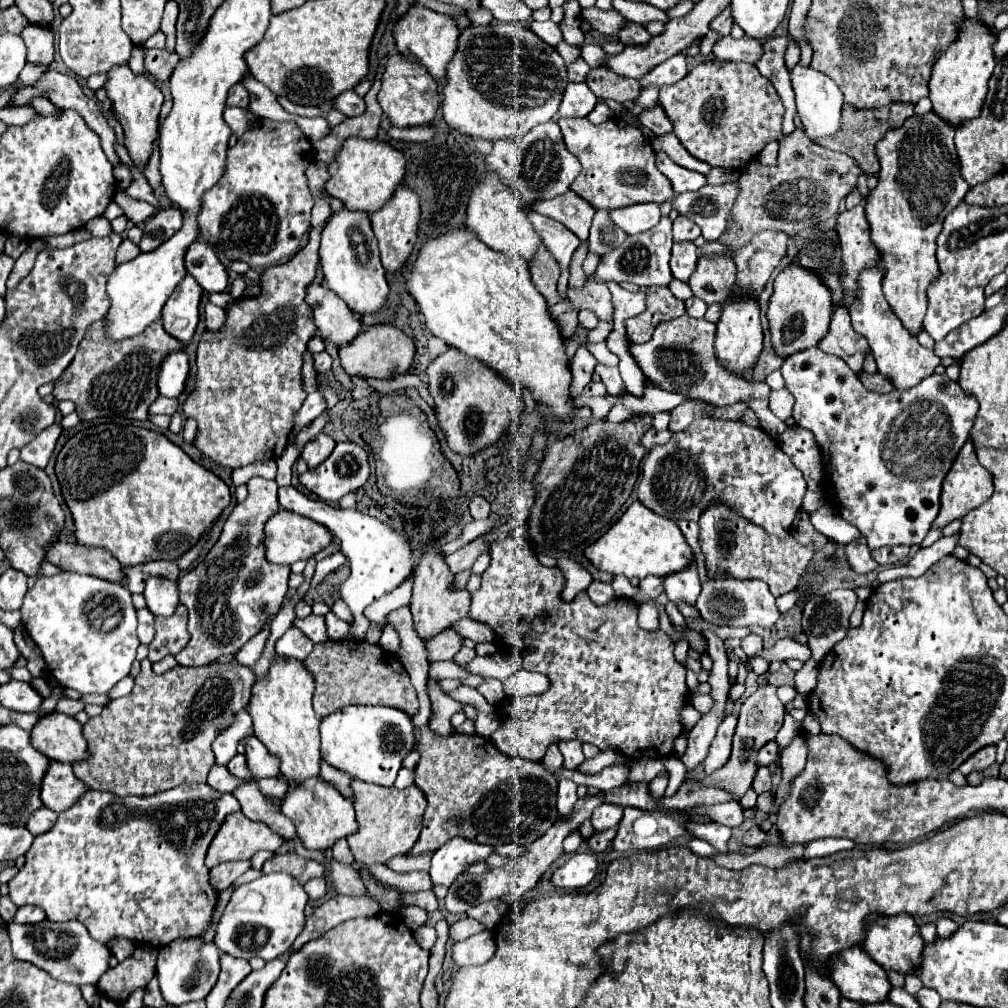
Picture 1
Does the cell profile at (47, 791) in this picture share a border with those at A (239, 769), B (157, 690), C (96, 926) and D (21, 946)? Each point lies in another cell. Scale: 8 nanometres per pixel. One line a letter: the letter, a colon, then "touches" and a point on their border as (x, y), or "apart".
A: apart
B: touches (78, 777)
C: touches (74, 802)
D: apart

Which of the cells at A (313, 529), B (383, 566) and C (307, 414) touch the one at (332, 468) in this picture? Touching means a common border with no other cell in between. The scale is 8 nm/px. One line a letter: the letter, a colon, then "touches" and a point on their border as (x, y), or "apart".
A: apart
B: touches (326, 501)
C: apart

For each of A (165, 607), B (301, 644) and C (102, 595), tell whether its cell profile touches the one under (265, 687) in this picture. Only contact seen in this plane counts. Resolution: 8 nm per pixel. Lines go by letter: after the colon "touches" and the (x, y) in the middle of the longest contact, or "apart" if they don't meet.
A: apart
B: touches (288, 657)
C: apart

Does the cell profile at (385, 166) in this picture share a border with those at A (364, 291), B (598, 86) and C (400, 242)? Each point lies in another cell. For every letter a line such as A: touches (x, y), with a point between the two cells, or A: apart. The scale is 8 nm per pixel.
A: touches (356, 210)
B: apart
C: touches (387, 200)

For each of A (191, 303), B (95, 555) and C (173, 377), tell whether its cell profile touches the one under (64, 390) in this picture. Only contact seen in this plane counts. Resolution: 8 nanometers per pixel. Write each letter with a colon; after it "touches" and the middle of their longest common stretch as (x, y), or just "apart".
A: touches (170, 335)
B: apart
C: touches (159, 366)

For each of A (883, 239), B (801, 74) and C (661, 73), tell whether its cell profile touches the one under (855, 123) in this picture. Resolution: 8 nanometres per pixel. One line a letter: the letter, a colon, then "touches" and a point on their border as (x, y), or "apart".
A: touches (882, 137)
B: touches (837, 130)
C: apart

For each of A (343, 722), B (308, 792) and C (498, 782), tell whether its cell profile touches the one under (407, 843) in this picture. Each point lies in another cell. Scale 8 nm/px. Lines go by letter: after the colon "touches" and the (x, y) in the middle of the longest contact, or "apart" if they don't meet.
A: touches (372, 782)
B: touches (355, 818)
C: touches (422, 815)

